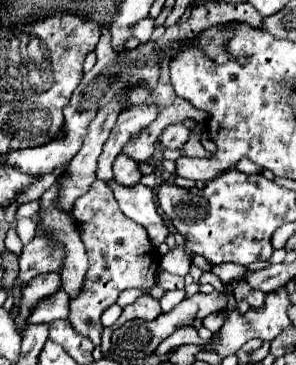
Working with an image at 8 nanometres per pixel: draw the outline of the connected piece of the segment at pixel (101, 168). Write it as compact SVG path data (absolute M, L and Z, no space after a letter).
M140 105L140 107L124 109L118 115L118 121L116 121L114 129L110 131L110 137L104 143L104 149L98 157L96 179L100 179L100 181L112 179L112 163L114 163L116 155L122 151L124 143L132 135L136 135L136 131L140 133L144 127L148 127L156 119L156 115L158 115L158 109L154 105Z

